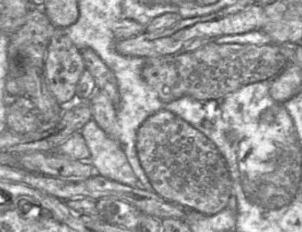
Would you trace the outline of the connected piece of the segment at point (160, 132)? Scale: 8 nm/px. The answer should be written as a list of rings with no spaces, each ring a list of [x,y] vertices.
[[[160,110],[148,117],[137,131],[136,151],[154,192],[164,200],[207,216],[227,208],[233,184],[223,156],[210,139],[179,116]]]

